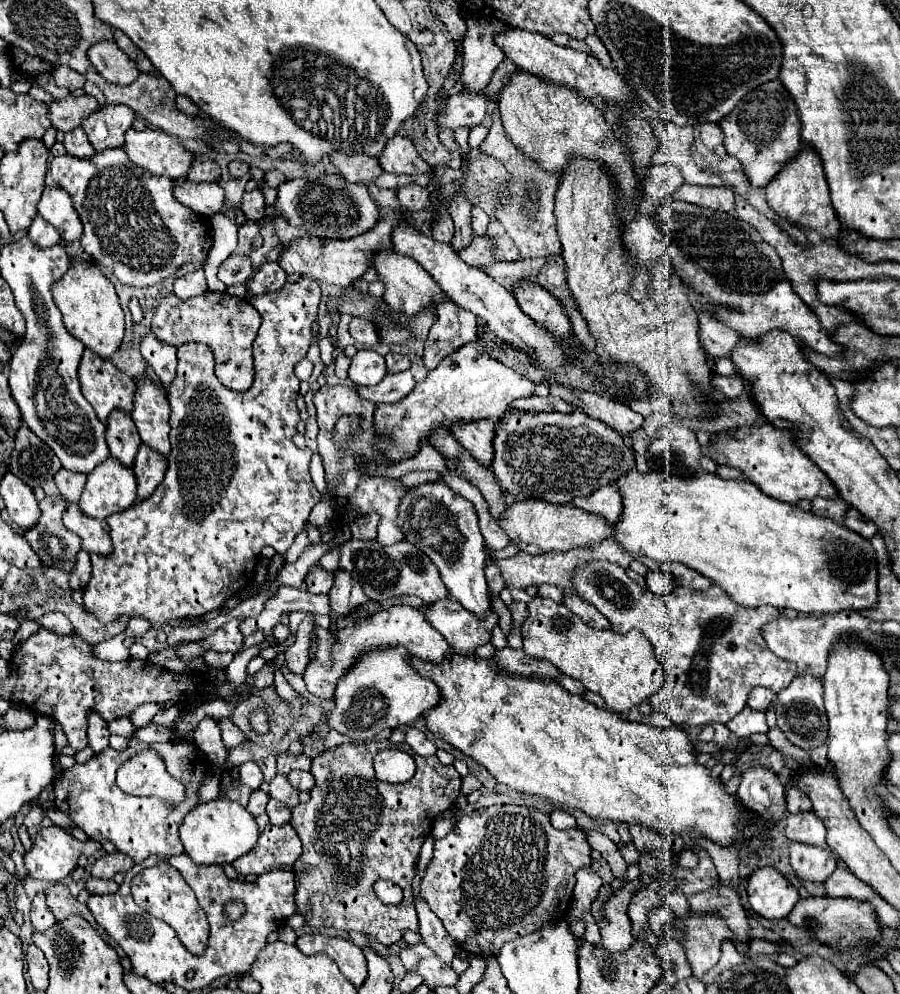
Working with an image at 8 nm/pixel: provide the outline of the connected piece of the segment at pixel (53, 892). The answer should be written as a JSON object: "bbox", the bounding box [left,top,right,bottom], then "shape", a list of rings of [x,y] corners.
{"bbox":[45,882,126,957],"shape":[[[61,882],[53,884],[53,886],[45,888],[45,894],[47,894],[47,904],[49,904],[51,912],[55,914],[57,922],[63,922],[63,920],[65,920],[69,914],[79,914],[79,912],[81,912],[81,914],[83,914],[83,918],[85,918],[85,920],[87,920],[87,922],[89,922],[89,924],[95,928],[97,934],[99,934],[99,936],[101,936],[105,942],[115,949],[120,957],[126,956],[123,949],[96,922],[93,914],[89,912],[87,905],[77,902],[77,898],[75,898],[75,896],[71,896],[71,892],[67,890],[67,886],[65,886],[65,884],[61,884]]]}

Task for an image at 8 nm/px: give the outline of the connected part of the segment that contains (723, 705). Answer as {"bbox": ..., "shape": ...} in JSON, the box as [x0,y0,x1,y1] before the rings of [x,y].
{"bbox":[571,560,797,728],"shape":[[[591,560],[573,570],[571,592],[583,598],[585,602],[593,604],[611,622],[611,628],[615,632],[627,632],[625,622],[631,622],[631,628],[641,630],[649,638],[655,656],[665,672],[665,684],[649,700],[655,710],[667,714],[677,726],[701,728],[713,722],[727,724],[735,714],[739,714],[745,708],[751,688],[765,686],[773,688],[773,692],[779,692],[797,674],[797,666],[771,654],[771,650],[767,650],[767,644],[763,642],[763,636],[759,634],[759,628],[767,624],[771,618],[775,618],[779,610],[773,606],[757,608],[739,606],[737,602],[731,602],[731,598],[727,598],[727,594],[715,584],[709,586],[707,590],[695,590],[695,602],[689,590],[683,588],[675,588],[671,590],[671,594],[657,596],[643,586],[637,584],[631,586],[631,578],[619,564]]]}

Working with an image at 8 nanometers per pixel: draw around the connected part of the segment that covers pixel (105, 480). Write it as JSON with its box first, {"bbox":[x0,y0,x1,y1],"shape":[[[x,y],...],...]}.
{"bbox":[79,458,137,520],"shape":[[[107,458],[87,476],[87,484],[79,498],[79,510],[89,518],[105,520],[115,512],[127,510],[137,498],[137,482],[133,470],[119,466],[115,458]]]}

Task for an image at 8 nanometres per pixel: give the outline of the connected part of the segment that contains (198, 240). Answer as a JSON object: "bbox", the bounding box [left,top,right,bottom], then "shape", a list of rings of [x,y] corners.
{"bbox":[49,150,207,288],"shape":[[[103,150],[91,158],[55,156],[49,172],[69,192],[85,226],[81,236],[83,250],[97,264],[107,266],[119,282],[145,288],[175,274],[183,262],[205,262],[203,238],[207,234],[207,220],[173,200],[171,178],[149,174],[127,162],[125,150]]]}

